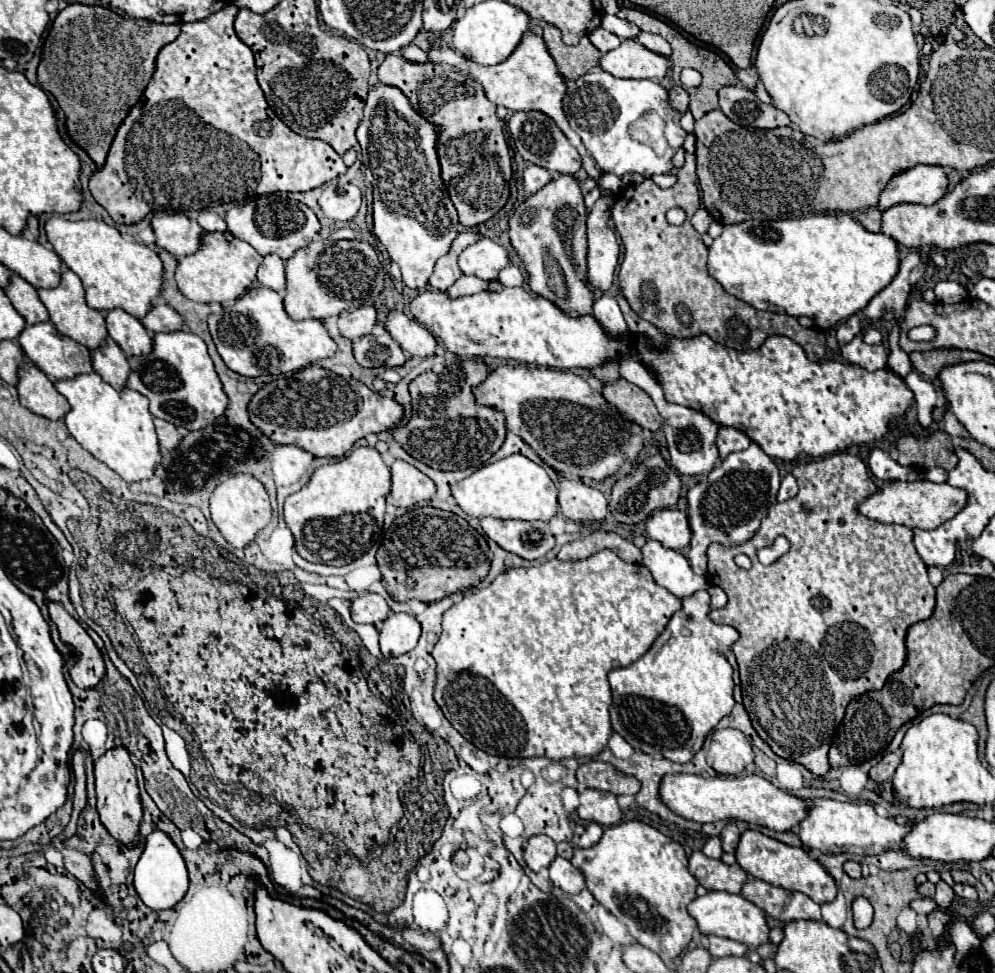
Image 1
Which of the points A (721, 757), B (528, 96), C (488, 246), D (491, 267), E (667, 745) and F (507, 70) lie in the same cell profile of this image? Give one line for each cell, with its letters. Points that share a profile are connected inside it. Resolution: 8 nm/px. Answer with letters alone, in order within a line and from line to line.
A
B F
C D
E

